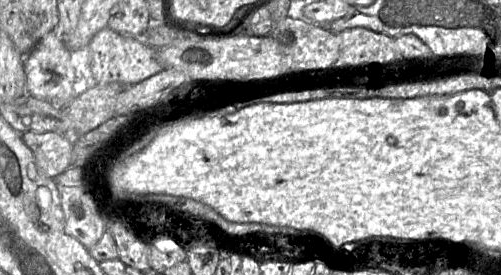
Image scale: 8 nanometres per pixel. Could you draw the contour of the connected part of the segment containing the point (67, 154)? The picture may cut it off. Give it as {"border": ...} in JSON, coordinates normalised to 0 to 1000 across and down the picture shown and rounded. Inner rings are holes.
{"border":[[[50,480],[44,509],[64,549],[72,600],[98,647],[144,604],[146,505],[110,480]]]}

